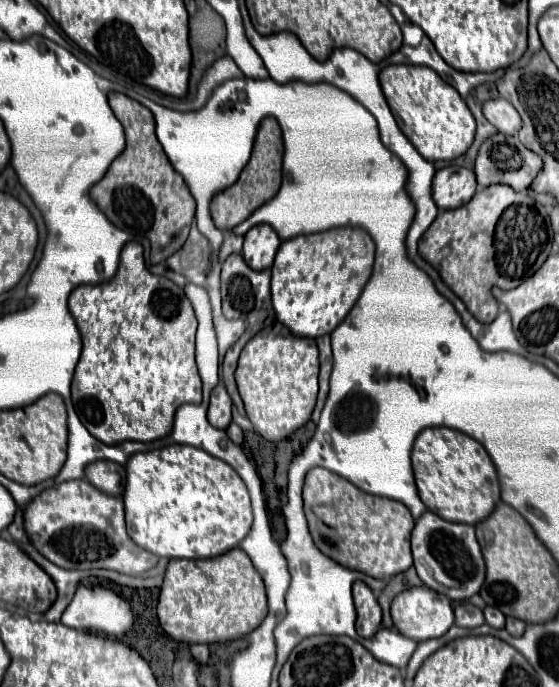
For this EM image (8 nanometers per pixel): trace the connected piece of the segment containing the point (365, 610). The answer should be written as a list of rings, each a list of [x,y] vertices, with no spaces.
[[[356,581],[352,585],[352,595],[354,595],[356,613],[358,613],[356,631],[360,637],[372,637],[380,627],[380,619],[382,619],[380,605],[372,595],[372,591],[362,581]]]

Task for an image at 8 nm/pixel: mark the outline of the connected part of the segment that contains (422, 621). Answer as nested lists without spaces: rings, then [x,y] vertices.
[[[426,585],[420,587],[410,587],[404,589],[402,593],[398,593],[392,599],[390,605],[390,615],[392,615],[392,623],[394,627],[406,635],[408,639],[414,641],[424,641],[424,639],[432,639],[432,637],[440,637],[444,635],[452,623],[454,623],[454,611],[452,611],[452,603],[446,595],[436,593],[434,589],[428,589]]]

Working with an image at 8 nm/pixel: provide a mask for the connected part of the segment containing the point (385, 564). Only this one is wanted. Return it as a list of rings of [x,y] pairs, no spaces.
[[[322,467],[306,473],[302,499],[310,535],[330,559],[376,579],[388,579],[412,565],[410,529],[414,519],[400,501],[364,493],[344,477]]]

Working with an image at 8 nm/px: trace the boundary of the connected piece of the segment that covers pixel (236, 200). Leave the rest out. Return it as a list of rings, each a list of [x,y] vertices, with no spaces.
[[[272,117],[262,119],[248,165],[242,169],[238,181],[228,189],[216,193],[210,203],[210,215],[218,229],[234,229],[238,223],[250,217],[262,203],[266,203],[278,193],[280,181],[282,181],[282,153],[284,153],[284,147],[282,147],[282,133],[280,133],[278,121]]]

